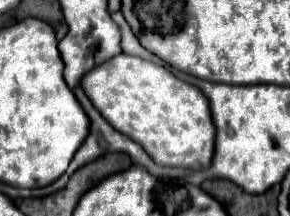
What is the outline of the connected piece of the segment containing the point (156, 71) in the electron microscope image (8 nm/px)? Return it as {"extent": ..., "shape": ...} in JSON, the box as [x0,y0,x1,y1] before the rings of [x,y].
{"extent":[81,53,215,169],"shape":[[[121,53],[109,63],[89,71],[81,79],[81,87],[99,113],[123,135],[137,141],[157,165],[207,169],[213,161],[215,123],[211,117],[209,99],[193,85],[175,77],[169,69]]]}

